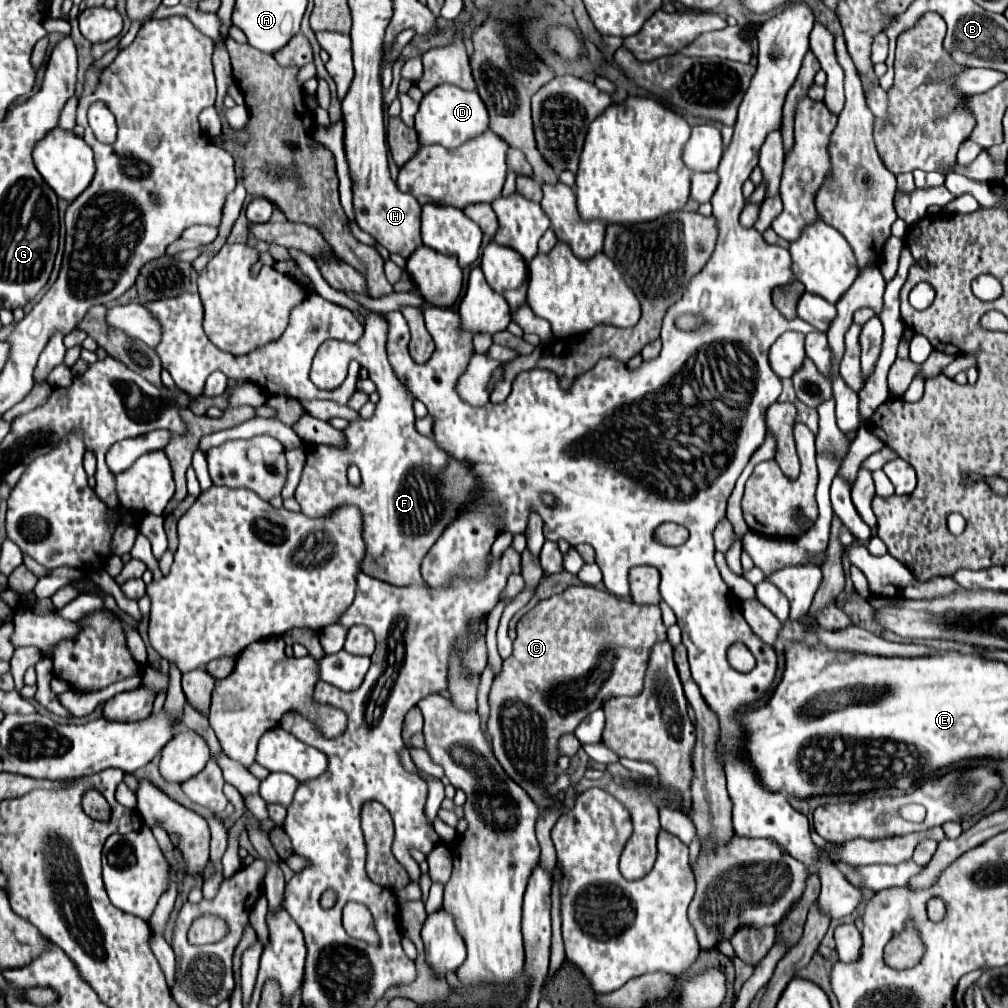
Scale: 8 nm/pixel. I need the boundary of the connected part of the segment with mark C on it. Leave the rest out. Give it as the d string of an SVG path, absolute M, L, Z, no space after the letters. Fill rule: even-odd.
M569 586L563 594L541 600L519 620L513 654L503 660L503 668L491 684L491 712L487 718L487 730L491 734L493 754L501 762L505 772L533 798L533 802L543 808L537 820L537 840L541 846L541 864L549 872L553 872L557 860L555 846L551 842L551 828L563 814L561 808L549 808L559 802L553 794L549 794L549 786L555 784L557 772L561 772L561 768L557 766L559 738L571 734L583 718L601 708L609 698L641 694L645 670L649 664L649 650L653 650L657 642L665 640L667 628L661 620L659 606L639 606L631 600L621 600L593 586Z

